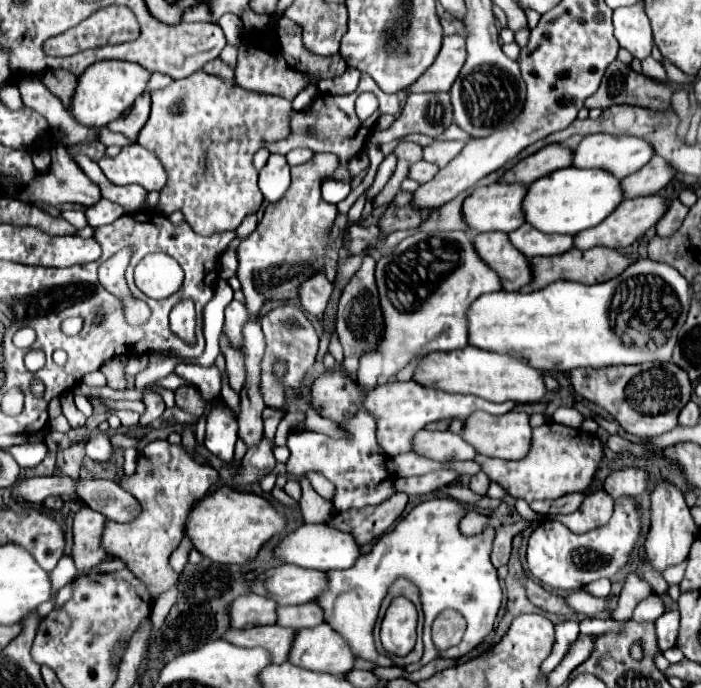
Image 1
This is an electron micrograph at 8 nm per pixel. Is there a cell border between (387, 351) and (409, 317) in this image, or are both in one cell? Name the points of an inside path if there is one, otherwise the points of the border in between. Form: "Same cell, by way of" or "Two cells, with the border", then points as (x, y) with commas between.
Same cell, by way of (398, 333)

